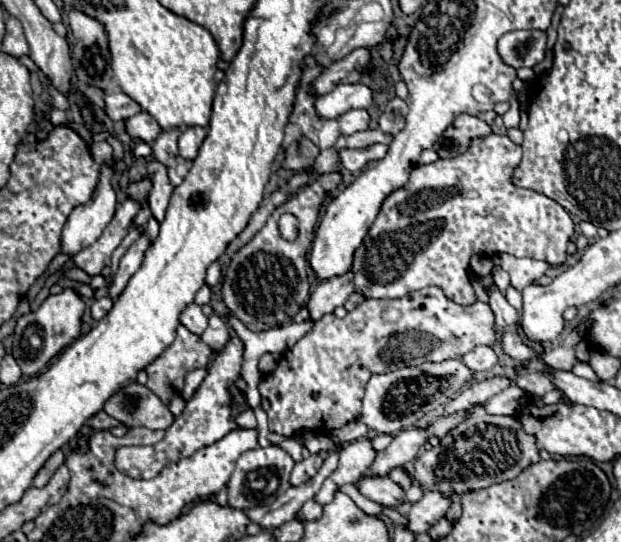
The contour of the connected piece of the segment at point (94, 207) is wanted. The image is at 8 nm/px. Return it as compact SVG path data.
M114 160L110 164L102 164L94 196L86 204L74 208L68 216L62 232L62 252L70 256L78 254L82 248L88 248L94 240L98 240L110 224L116 210L116 193L111 184L114 172Z

